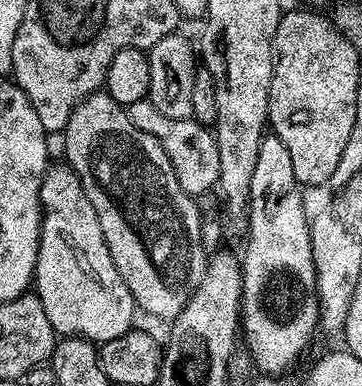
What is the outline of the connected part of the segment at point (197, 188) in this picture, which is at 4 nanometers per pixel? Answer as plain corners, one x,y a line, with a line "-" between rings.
149,98
140,102
132,102
125,105
128,119
136,130
144,130
144,134
152,134
164,146
168,158
172,162
172,170
180,182
180,186
189,196
201,197
201,192
206,192
215,187
220,174
220,154
218,153
218,141
214,139
214,133
205,124
201,124
193,118
181,120
180,118
168,118
160,114
156,106
152,106

